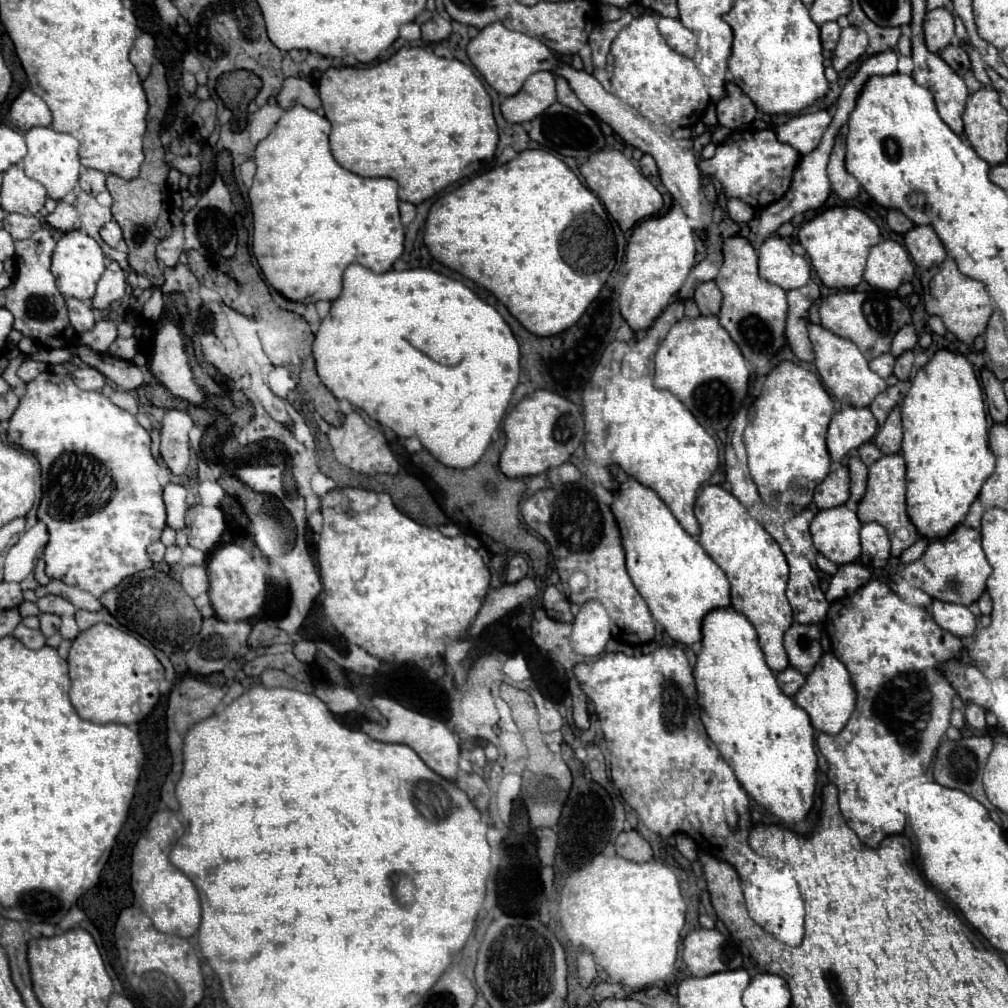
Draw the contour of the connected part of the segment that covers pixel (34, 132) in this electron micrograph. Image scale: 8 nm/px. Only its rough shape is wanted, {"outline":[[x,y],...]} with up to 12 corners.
{"outline":[[50,127],[26,133],[24,173],[62,201],[78,187],[78,141]]}

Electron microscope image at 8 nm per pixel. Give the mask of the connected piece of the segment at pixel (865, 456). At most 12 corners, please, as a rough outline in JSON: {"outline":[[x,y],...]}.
{"outline":[[864,443],[856,449],[858,457],[872,465],[882,457],[874,443]]}

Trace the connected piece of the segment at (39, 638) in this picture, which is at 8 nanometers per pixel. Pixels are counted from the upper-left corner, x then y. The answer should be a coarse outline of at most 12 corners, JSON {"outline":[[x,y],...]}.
{"outline":[[24,625],[14,629],[14,637],[28,649],[42,649],[46,637],[40,629]]}

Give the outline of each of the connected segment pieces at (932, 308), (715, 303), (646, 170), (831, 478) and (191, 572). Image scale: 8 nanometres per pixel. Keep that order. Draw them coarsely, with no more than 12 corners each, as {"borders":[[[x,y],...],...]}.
{"borders":[[[946,257],[921,276],[928,315],[972,343],[992,315],[986,285]],[[714,281],[696,287],[700,315],[718,315],[722,293]],[[642,155],[640,169],[646,177],[658,173],[652,155]],[[836,465],[814,489],[818,509],[844,505],[850,497],[848,469]],[[204,565],[184,567],[180,583],[192,599],[208,591]]]}

